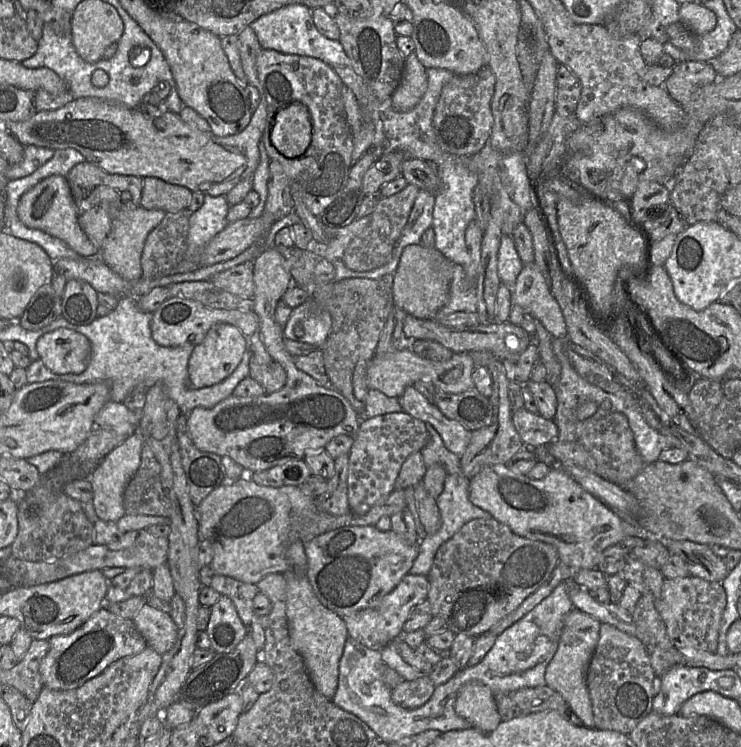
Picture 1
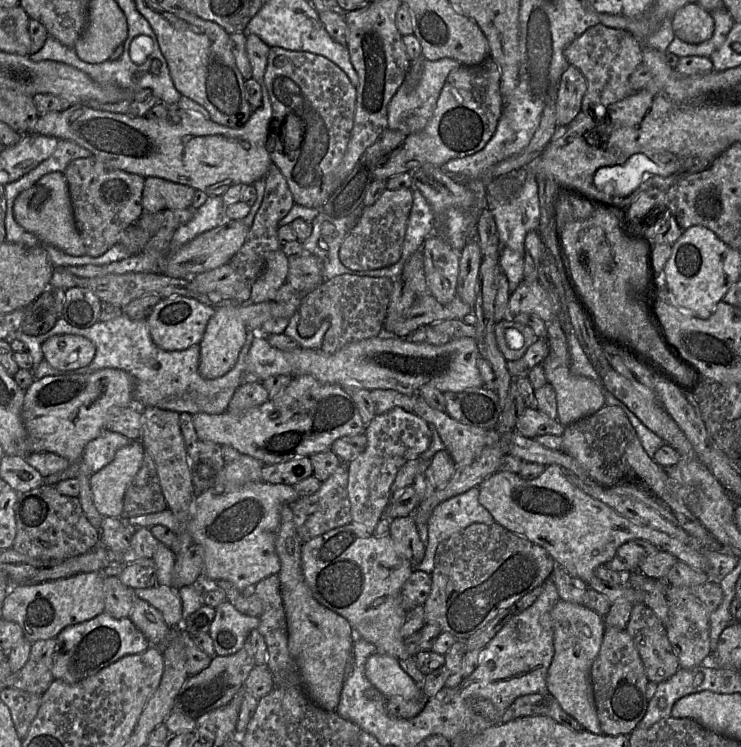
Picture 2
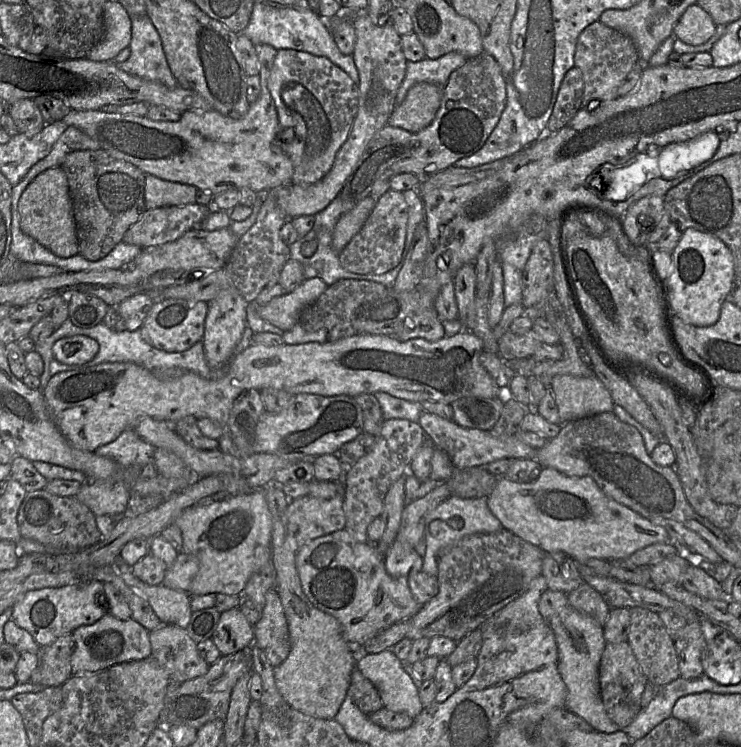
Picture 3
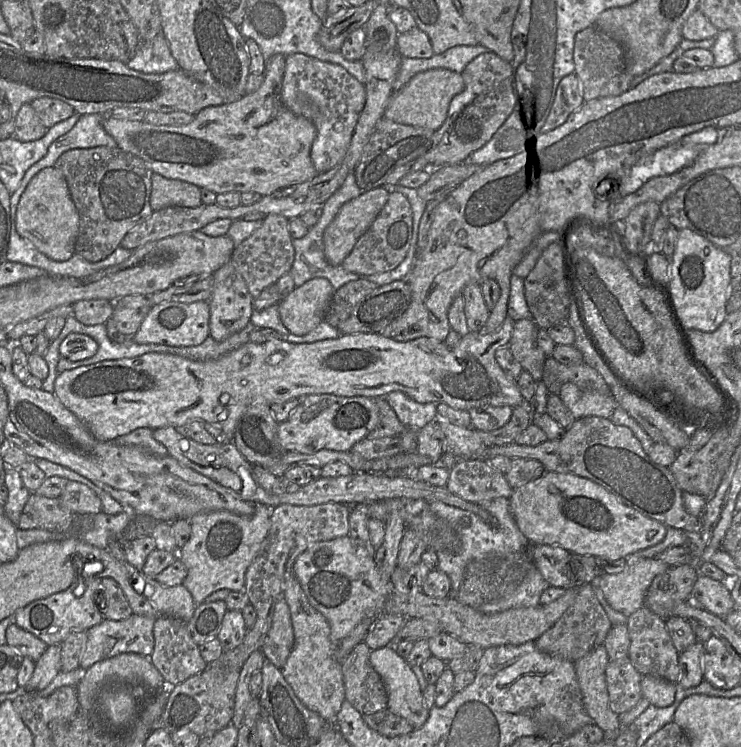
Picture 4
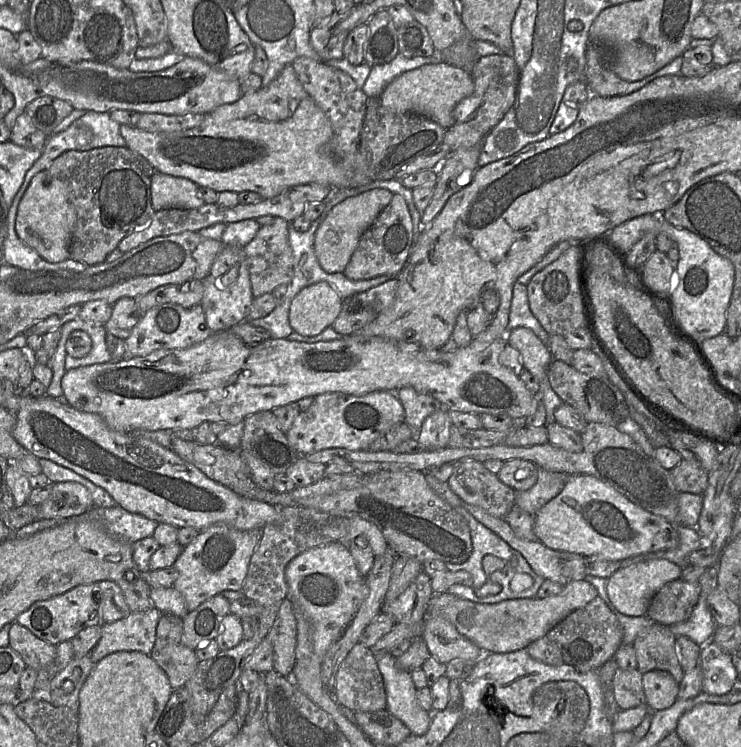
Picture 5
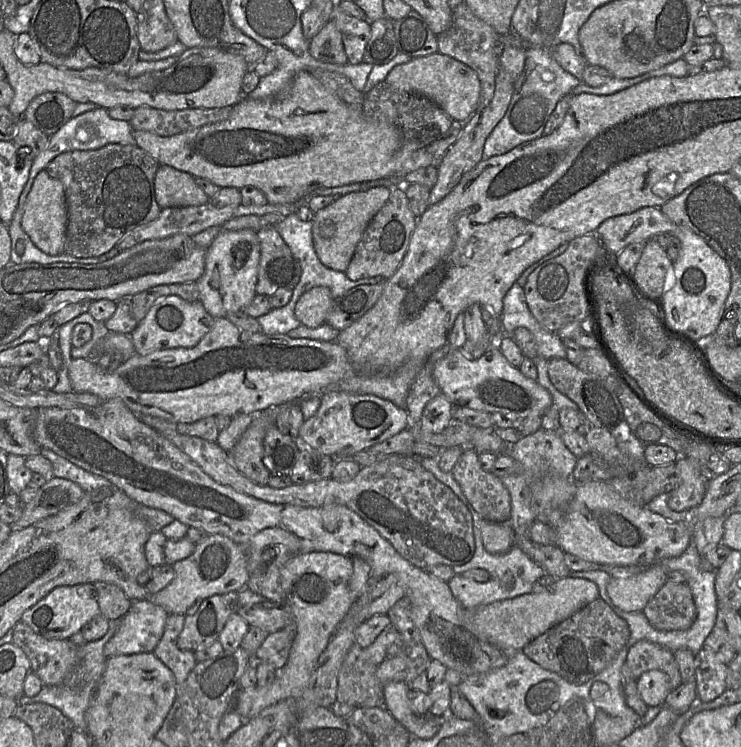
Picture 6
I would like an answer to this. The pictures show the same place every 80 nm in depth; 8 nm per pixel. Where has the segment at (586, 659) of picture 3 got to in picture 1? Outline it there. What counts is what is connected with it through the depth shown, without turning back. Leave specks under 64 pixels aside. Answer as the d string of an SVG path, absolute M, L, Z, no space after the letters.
M573 608L565 617L558 648L545 671L546 685L564 698L574 714L588 728L594 728L594 717L586 677L599 638L600 626L599 620Z

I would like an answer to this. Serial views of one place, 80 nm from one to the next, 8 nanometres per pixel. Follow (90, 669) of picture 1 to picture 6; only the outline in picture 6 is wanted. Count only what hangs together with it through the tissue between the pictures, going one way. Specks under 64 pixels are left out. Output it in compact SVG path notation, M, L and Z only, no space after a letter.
M149 599L133 601L112 638L104 646L108 659L118 655L153 652L160 641L169 613Z

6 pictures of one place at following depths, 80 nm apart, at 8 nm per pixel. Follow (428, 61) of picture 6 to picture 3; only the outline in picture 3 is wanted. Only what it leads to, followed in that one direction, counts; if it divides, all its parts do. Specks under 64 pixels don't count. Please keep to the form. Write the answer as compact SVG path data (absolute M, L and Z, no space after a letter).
M420 82L412 86L404 101L396 106L388 124L412 133L429 126L439 110L443 88L438 85Z

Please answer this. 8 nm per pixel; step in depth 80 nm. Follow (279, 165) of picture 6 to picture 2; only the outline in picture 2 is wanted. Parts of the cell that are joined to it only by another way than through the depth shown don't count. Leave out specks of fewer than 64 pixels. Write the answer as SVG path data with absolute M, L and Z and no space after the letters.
M257 35L246 36L246 53L252 78L261 88L262 100L249 120L239 128L230 128L204 119L195 111L171 107L167 119L136 117L129 114L96 110L84 104L73 104L61 112L40 115L29 134L69 140L89 150L108 169L123 170L146 177L159 177L190 186L208 196L221 196L237 184L253 185L265 178L273 165L266 148L272 104L264 74L270 46Z

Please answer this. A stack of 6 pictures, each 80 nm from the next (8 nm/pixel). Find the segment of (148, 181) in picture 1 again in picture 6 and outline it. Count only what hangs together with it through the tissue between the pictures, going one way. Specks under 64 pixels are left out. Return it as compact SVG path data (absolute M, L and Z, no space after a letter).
M159 165L154 189L157 203L162 209L201 206L210 200L197 185L195 177L168 165Z

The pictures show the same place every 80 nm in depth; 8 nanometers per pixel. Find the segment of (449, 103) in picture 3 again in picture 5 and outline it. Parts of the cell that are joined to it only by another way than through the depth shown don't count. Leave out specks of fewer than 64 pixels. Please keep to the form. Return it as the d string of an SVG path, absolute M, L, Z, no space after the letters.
M489 54L480 57L471 69L474 81L474 92L461 100L453 110L455 124L446 129L443 143L449 147L450 152L459 148L469 148L481 144L484 137L502 120L515 101L516 88L519 79L518 67L511 54Z

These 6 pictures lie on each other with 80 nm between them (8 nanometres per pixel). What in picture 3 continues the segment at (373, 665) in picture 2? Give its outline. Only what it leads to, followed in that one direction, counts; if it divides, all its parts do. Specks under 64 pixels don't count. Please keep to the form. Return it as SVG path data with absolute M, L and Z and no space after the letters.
M392 649L367 653L358 661L357 667L378 689L383 706L388 710L406 714L413 719L421 714L424 707L419 688Z

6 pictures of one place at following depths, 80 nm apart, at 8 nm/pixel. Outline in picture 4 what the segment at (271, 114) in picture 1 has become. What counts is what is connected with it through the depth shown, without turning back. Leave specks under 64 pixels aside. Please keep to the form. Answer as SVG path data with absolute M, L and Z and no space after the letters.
M302 53L286 56L285 72L282 81L281 97L286 107L294 114L309 119L316 127L317 134L311 147L311 159L319 174L328 172L345 157L355 126L365 106L366 91L364 84L348 73L343 67Z

